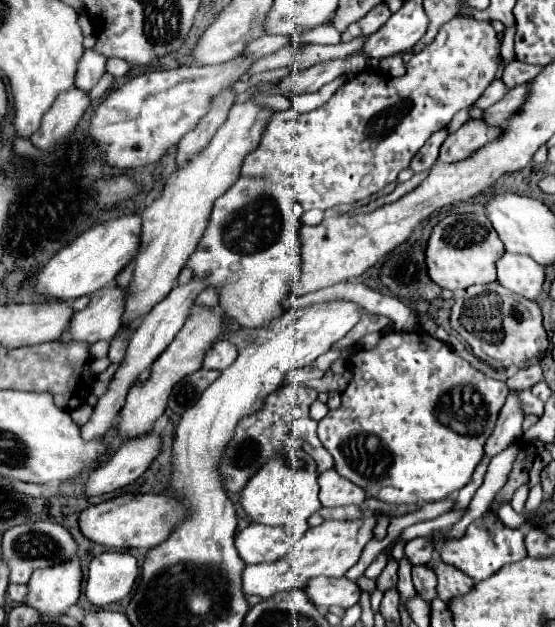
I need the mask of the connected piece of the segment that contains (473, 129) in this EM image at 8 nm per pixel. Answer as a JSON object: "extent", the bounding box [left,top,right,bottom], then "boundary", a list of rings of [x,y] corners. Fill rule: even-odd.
{"extent":[438,120,502,162],"boundary":[[[468,120],[466,124],[462,124],[460,130],[452,132],[444,140],[438,160],[442,160],[442,162],[464,160],[470,154],[474,154],[478,148],[482,148],[486,142],[496,140],[496,136],[500,136],[500,134],[502,134],[502,130],[498,126],[488,126],[480,120]]]}

